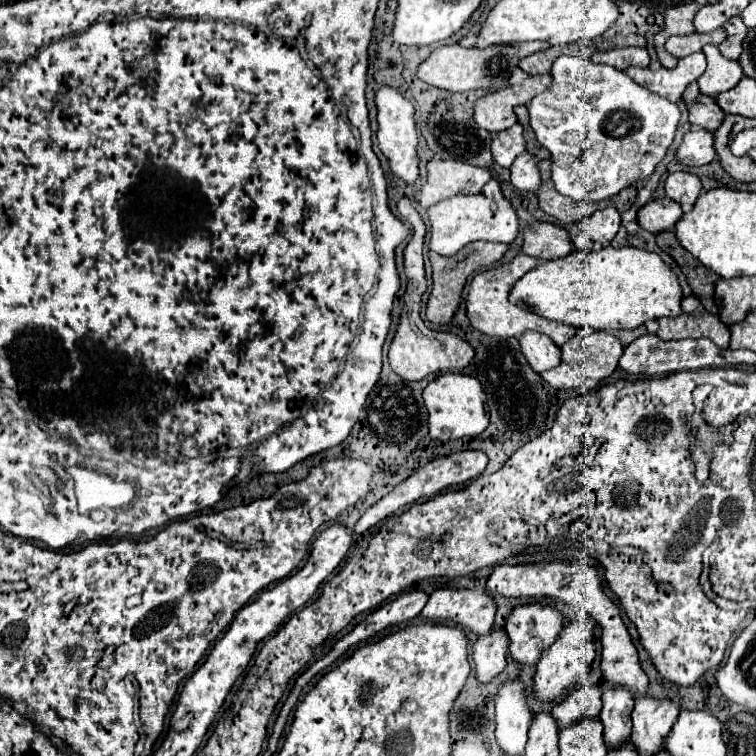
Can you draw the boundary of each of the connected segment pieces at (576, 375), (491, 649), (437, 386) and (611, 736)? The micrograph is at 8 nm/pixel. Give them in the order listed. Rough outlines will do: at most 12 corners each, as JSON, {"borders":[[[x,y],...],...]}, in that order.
{"borders":[[[608,332],[572,336],[560,366],[542,372],[552,388],[600,386],[624,352]],[[504,628],[476,640],[476,678],[490,682],[504,670],[510,640]],[[438,374],[422,392],[430,438],[488,426],[480,382]],[[602,690],[604,742],[620,746],[632,732],[634,696]]]}

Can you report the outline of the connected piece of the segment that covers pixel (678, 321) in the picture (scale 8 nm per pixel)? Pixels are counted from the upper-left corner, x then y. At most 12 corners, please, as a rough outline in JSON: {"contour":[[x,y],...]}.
{"contour":[[696,296],[682,314],[658,318],[662,340],[710,338],[728,348],[730,332]]}

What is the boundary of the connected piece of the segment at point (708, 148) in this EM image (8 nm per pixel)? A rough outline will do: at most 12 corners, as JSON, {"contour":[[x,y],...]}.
{"contour":[[686,132],[676,148],[684,166],[704,166],[716,160],[712,132]]}

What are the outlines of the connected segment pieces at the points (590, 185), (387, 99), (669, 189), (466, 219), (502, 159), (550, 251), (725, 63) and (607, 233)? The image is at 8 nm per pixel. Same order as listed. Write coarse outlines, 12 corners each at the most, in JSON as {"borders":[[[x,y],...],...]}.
{"borders":[[[560,56],[526,104],[554,188],[600,202],[648,178],[680,110]],[[394,88],[374,94],[378,148],[396,176],[418,180],[414,106]],[[690,172],[666,178],[664,192],[678,204],[694,204],[702,184]],[[492,178],[426,210],[430,250],[510,244],[518,218]],[[522,126],[492,134],[492,158],[510,168],[522,154]],[[550,222],[524,226],[522,252],[556,260],[574,252],[568,232]],[[704,46],[708,68],[696,80],[700,92],[716,96],[740,82],[736,60]],[[616,208],[594,210],[584,230],[608,244],[620,230]]]}

